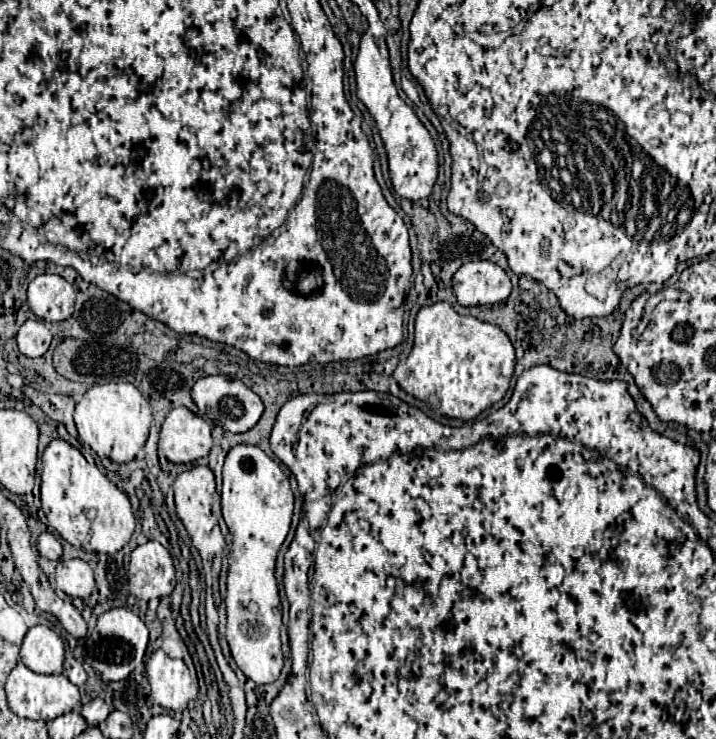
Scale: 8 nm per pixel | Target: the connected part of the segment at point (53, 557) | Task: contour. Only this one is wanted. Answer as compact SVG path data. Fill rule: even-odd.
M42 533L38 537L38 553L50 561L58 561L62 557L62 543L52 533Z

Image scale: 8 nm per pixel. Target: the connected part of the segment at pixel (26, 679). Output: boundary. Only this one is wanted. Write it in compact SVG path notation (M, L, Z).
M18 663L8 681L6 681L6 695L8 695L8 707L12 713L16 713L22 719L40 719L40 721L52 721L72 709L80 703L78 687L74 687L64 675L38 675L30 671L24 663Z

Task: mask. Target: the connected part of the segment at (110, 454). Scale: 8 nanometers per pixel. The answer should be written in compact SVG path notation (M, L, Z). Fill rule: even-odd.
M106 383L94 385L84 393L84 397L76 403L74 421L80 441L88 443L100 457L108 457L114 463L128 463L148 439L152 409L132 383Z

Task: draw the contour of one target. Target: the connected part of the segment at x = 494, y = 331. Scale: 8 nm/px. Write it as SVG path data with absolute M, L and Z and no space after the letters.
M438 301L418 311L414 347L406 361L394 369L392 377L406 393L424 401L434 413L468 421L506 395L514 365L514 347L498 325L458 315L450 303Z

